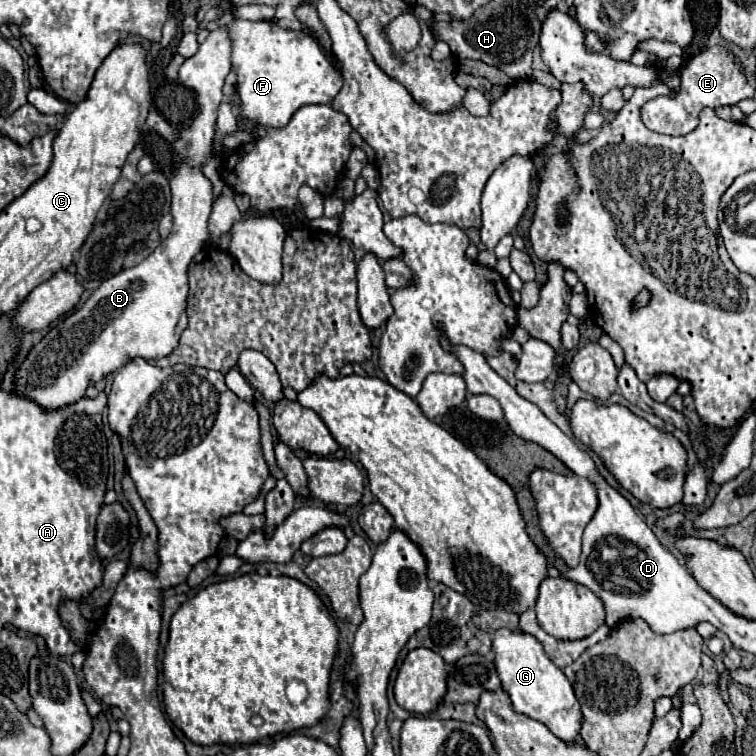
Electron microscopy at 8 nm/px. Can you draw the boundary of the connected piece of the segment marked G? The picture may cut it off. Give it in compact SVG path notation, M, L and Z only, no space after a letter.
M500 628L494 632L492 650L496 654L494 658L496 672L500 676L502 688L512 698L514 710L542 722L556 738L560 738L568 746L574 746L582 728L580 702L564 672L558 666L554 666L544 654L542 644L530 634Z

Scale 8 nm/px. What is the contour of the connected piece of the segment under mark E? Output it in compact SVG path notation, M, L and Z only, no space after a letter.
M716 44L706 48L702 54L690 58L680 72L680 90L674 96L658 96L648 100L642 110L642 122L646 128L670 134L670 136L684 136L698 128L700 112L704 108L718 108L726 104L738 104L744 98L754 98L754 86L746 82L744 72L736 64L738 56L734 54L730 44Z

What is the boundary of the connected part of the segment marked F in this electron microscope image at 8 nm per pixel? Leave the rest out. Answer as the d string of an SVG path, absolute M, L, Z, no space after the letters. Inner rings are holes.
M236 18L226 26L232 40L232 72L238 78L236 92L240 96L242 116L270 126L282 128L292 114L306 104L332 104L342 88L342 76L324 56L318 42L306 32L290 32L272 20L250 22Z

